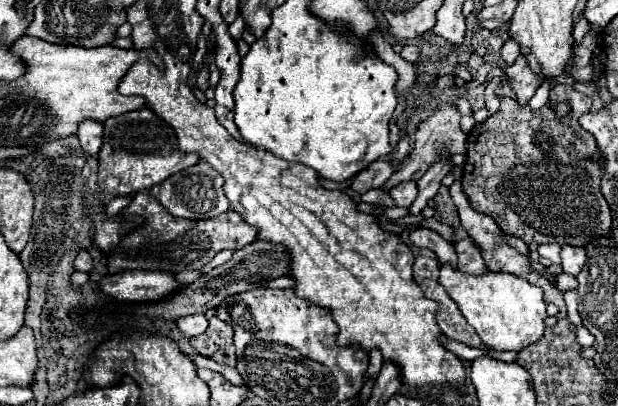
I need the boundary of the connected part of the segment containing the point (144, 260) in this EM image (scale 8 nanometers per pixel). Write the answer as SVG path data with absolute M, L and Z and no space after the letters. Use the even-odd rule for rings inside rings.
M138 192L132 198L132 204L122 212L122 216L142 216L146 224L124 236L118 252L110 256L108 270L122 272L122 270L168 270L168 272L182 272L182 270L202 270L220 250L226 248L244 248L256 242L258 228L246 224L242 216L234 210L224 212L218 218L210 220L182 220L174 218L154 196L148 192Z

